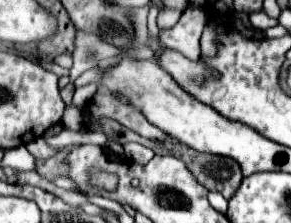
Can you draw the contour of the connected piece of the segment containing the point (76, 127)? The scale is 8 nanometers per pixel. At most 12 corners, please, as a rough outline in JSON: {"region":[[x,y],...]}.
{"region":[[66,106],[62,116],[65,128],[83,131],[80,111]]}

